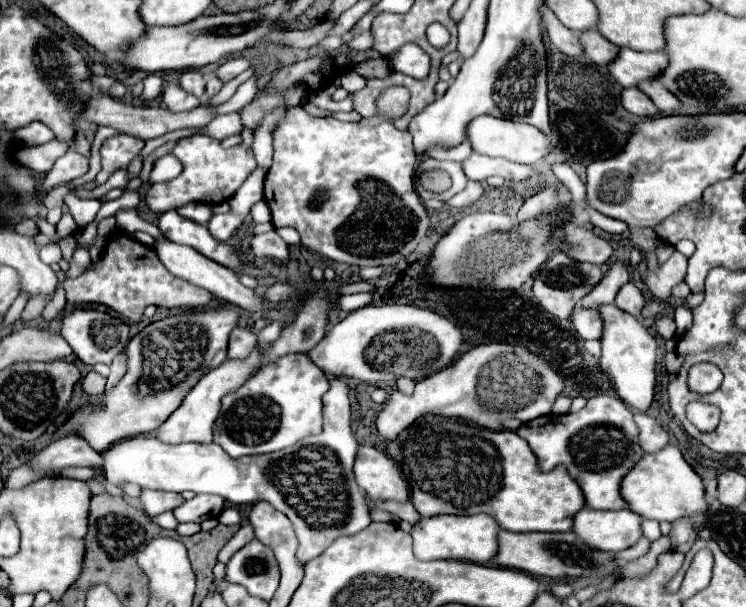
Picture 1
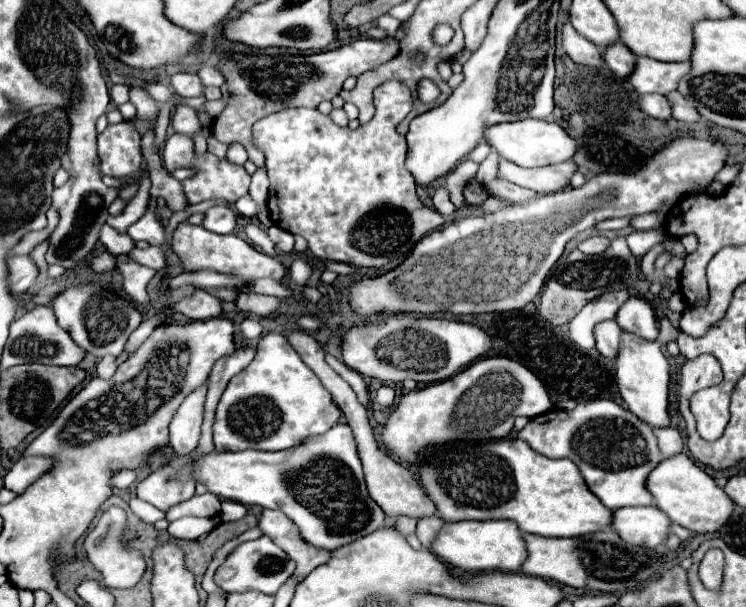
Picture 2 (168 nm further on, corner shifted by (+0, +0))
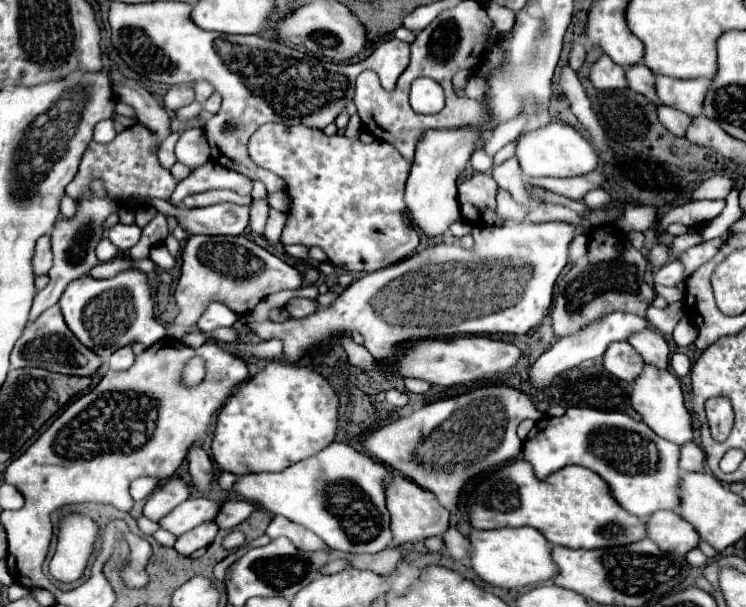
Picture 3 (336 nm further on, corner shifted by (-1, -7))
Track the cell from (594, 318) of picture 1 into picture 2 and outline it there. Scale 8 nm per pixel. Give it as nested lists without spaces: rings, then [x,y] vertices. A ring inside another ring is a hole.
[[[605,320],[603,324],[597,324],[595,326],[597,350],[607,358],[615,358],[619,350],[619,336],[621,336],[621,328],[617,326],[615,320]]]

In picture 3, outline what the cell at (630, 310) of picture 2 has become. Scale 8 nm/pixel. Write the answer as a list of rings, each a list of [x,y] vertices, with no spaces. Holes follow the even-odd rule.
[[[650,327],[638,335],[632,335],[628,343],[642,355],[646,365],[652,365],[660,371],[670,367],[670,347],[664,341],[662,333],[658,333],[656,329]]]

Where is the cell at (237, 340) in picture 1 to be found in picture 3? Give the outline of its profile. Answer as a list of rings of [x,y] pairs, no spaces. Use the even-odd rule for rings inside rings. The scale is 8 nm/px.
[[[180,479],[166,481],[146,499],[144,517],[152,521],[160,521],[164,515],[168,515],[178,503],[186,501],[188,497],[190,497],[190,485],[186,485]]]

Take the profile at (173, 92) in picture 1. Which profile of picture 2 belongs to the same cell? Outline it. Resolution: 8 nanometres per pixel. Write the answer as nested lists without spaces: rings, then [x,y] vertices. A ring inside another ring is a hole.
[[[179,106],[171,124],[173,124],[175,132],[187,134],[187,136],[191,136],[191,134],[201,130],[201,122],[197,118],[197,112],[193,108],[189,108],[189,106]]]

